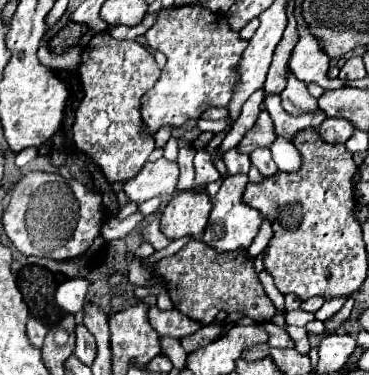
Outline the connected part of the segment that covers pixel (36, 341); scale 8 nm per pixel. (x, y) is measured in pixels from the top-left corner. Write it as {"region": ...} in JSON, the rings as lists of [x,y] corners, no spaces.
{"region":[[[31,317],[31,319],[29,319],[29,323],[27,323],[27,337],[29,337],[31,345],[41,347],[41,345],[43,345],[45,335],[47,335],[47,329],[45,329],[39,321],[35,321],[35,319]]]}

